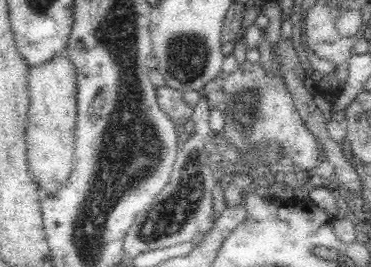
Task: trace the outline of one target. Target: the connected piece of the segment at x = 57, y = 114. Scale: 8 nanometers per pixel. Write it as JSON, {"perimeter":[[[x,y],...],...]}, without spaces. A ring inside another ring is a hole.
{"perimeter":[[[64,52],[51,61],[30,68],[28,85],[31,97],[26,127],[27,164],[30,175],[46,197],[64,185],[65,179],[71,173],[71,163],[74,162],[77,115],[75,81],[75,66],[69,63]]]}

